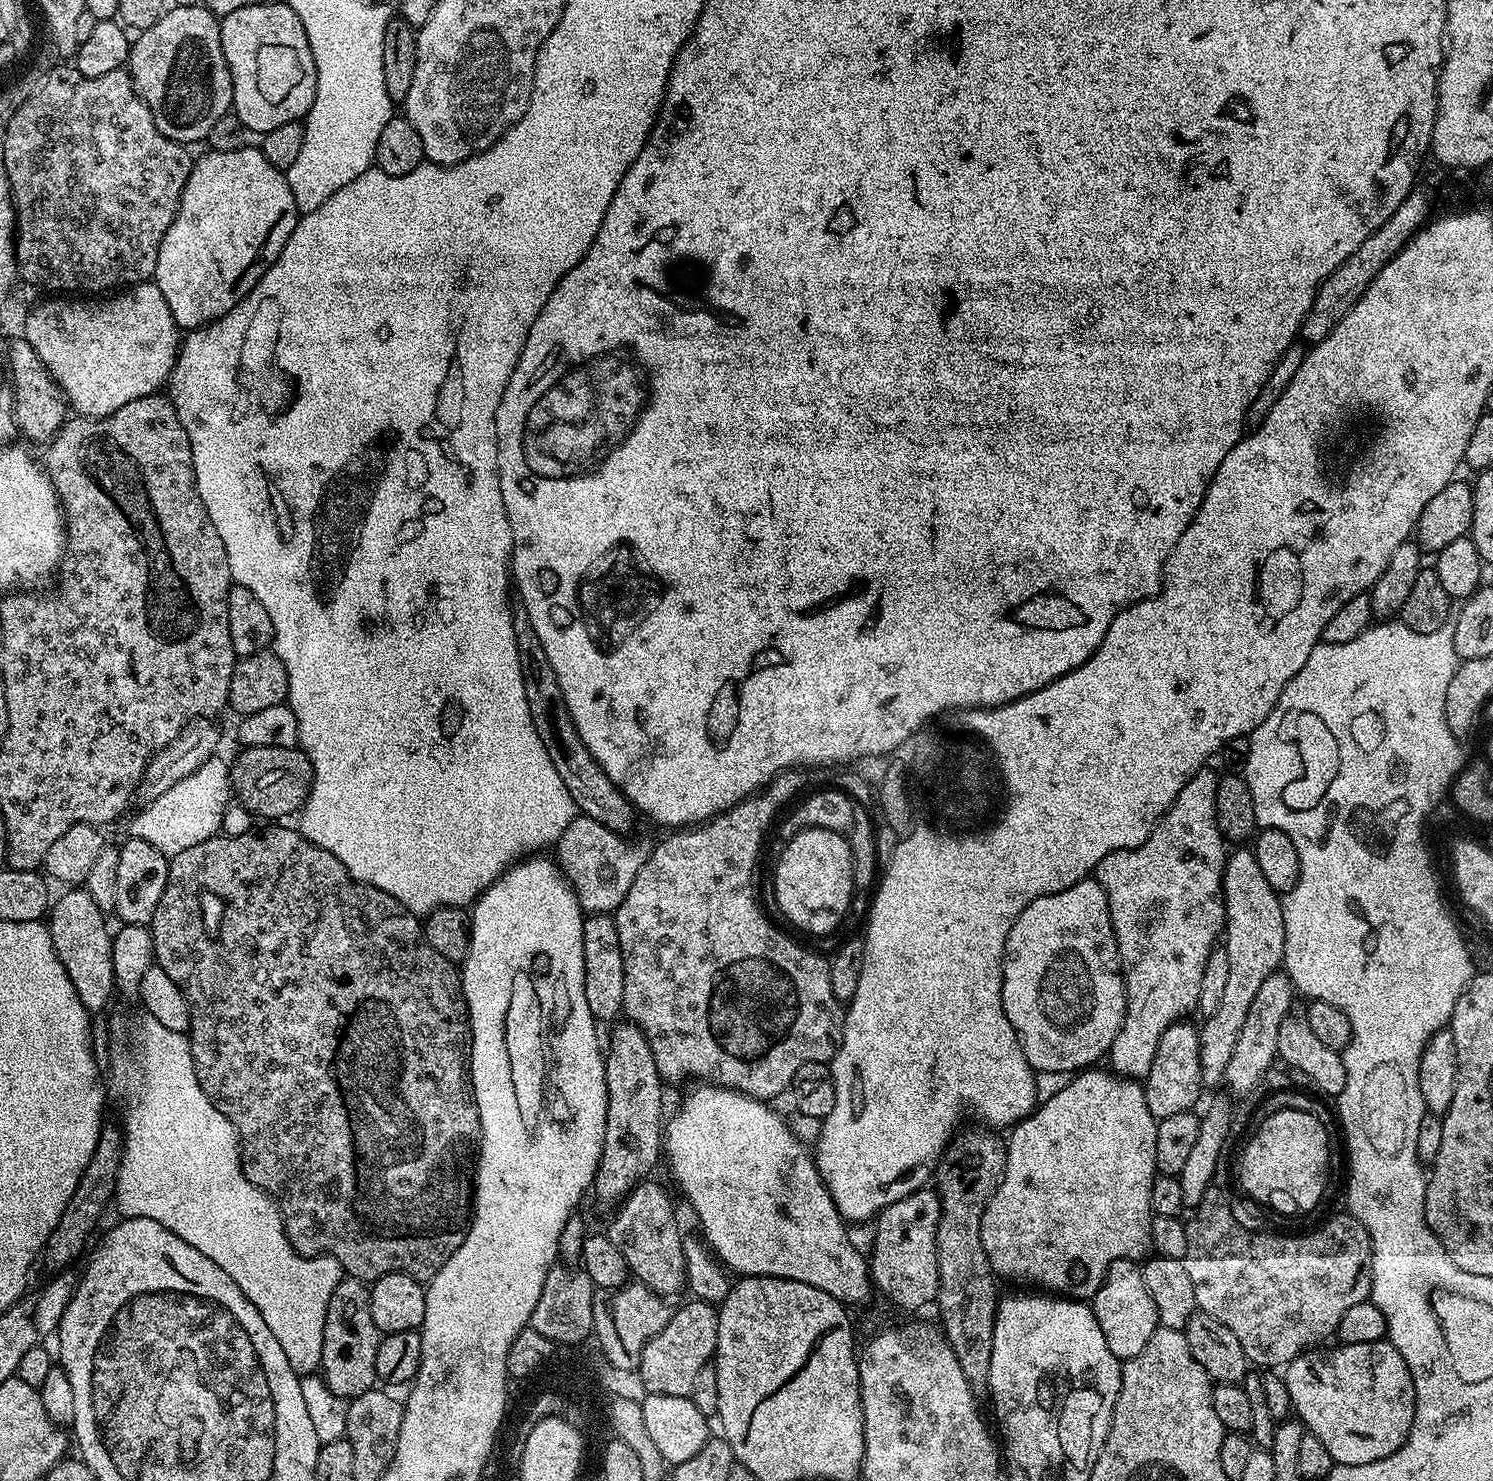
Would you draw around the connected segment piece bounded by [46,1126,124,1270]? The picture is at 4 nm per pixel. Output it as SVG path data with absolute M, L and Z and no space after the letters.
M105 1126L100 1129L98 1146L94 1146L94 1154L82 1170L82 1178L78 1182L78 1190L74 1190L74 1198L66 1206L58 1226L48 1239L46 1257L52 1270L64 1270L69 1267L71 1260L76 1260L84 1252L84 1243L92 1236L92 1231L96 1228L96 1223L100 1220L100 1215L104 1212L104 1207L113 1203L116 1195L116 1179L120 1173L120 1159L124 1153L124 1134L119 1127L111 1128Z

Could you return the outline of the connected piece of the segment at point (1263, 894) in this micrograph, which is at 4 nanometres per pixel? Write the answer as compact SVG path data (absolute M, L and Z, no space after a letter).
M1240 846L1237 852L1229 851L1224 861L1224 923L1226 925L1226 947L1228 957L1230 958L1230 974L1226 981L1226 987L1222 993L1222 999L1218 1005L1218 1010L1214 1010L1212 1016L1207 1017L1199 1025L1200 1034L1200 1061L1202 1062L1202 1082L1205 1086L1211 1084L1220 1084L1226 1074L1226 1066L1230 1066L1230 1054L1234 1054L1234 1046L1238 1046L1238 1034L1242 1034L1242 1022L1246 1022L1246 1014L1250 1014L1250 1002L1254 1002L1254 994L1258 994L1258 986L1262 986L1262 982L1266 982L1266 978L1270 978L1272 972L1277 971L1284 962L1284 939L1286 938L1286 930L1284 929L1284 919L1282 918L1282 900L1275 890L1270 886L1270 882L1266 882L1266 877L1262 875L1262 870L1256 861L1256 853L1251 847Z

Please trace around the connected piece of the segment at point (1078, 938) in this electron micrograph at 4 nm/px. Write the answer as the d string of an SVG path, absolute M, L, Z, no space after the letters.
M1085 878L1066 890L1058 890L1054 894L1046 894L1045 896L1034 898L1034 902L1030 902L1030 906L1026 906L1026 910L1022 910L1022 914L1018 914L1018 918L1006 938L1006 946L1004 947L1002 1006L1004 1007L1006 1018L1010 1018L1010 1026L1014 1026L1014 1030L1018 1034L1020 1045L1026 1054L1028 1064L1037 1073L1066 1072L1072 1074L1077 1070L1084 1070L1089 1066L1095 1065L1092 1064L1095 1060L1103 1061L1107 1057L1108 1050L1111 1048L1118 1030L1124 1024L1126 994L1124 993L1124 973L1120 966L1120 955L1116 952L1116 939L1114 938L1112 923L1110 922L1106 894L1095 878Z

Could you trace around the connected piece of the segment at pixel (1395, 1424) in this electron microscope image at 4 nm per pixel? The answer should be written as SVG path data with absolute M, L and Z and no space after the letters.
M1387 1339L1378 1342L1340 1344L1325 1352L1309 1350L1294 1357L1283 1369L1286 1390L1290 1390L1292 1407L1301 1424L1316 1436L1326 1450L1330 1450L1337 1464L1369 1464L1394 1454L1407 1442L1410 1426L1414 1422L1416 1391L1410 1378L1410 1370Z

